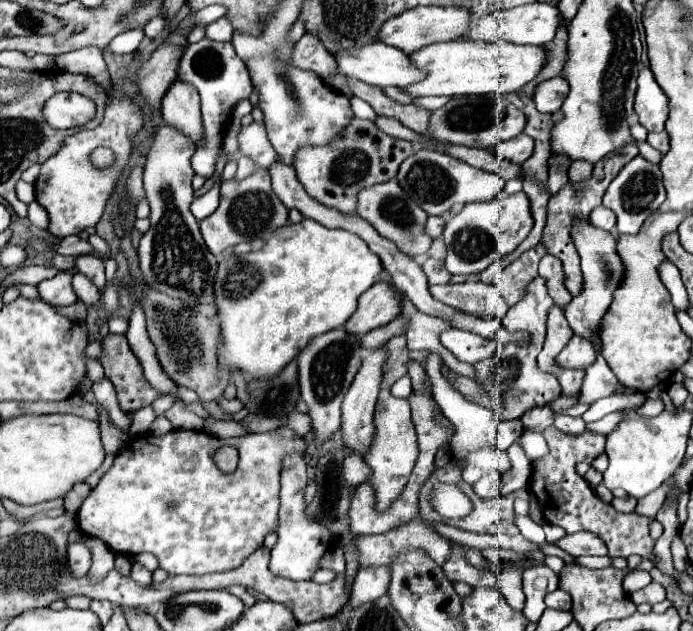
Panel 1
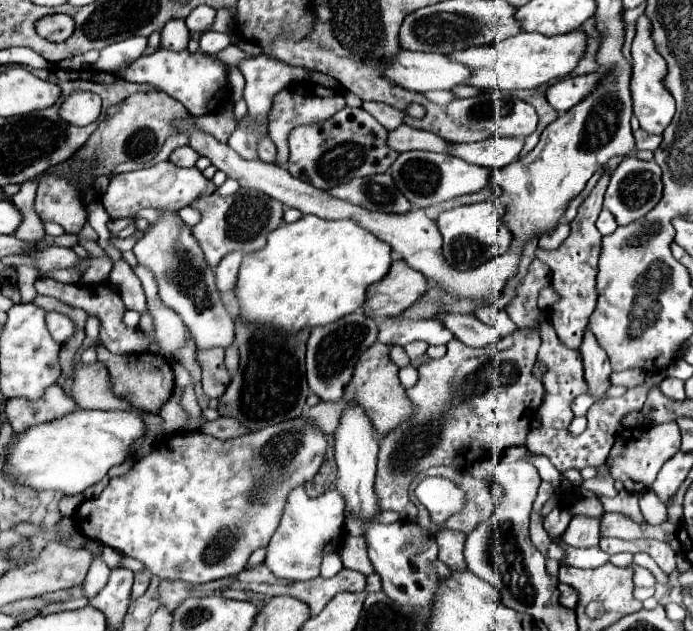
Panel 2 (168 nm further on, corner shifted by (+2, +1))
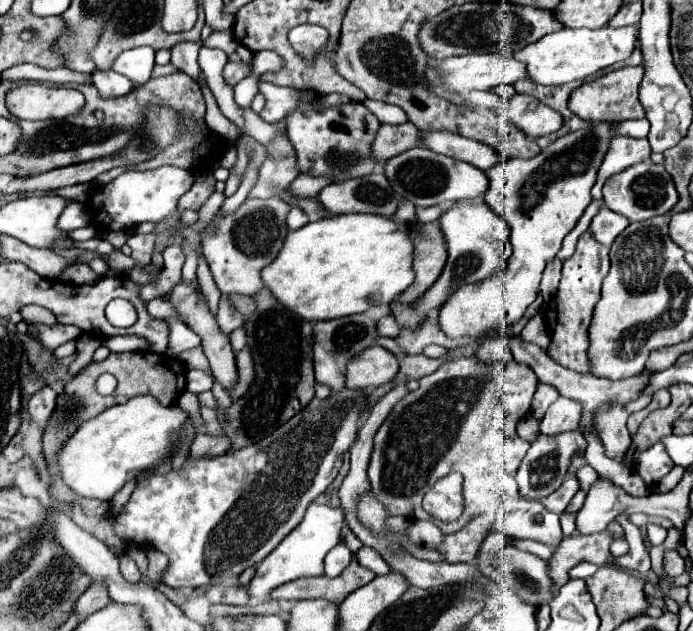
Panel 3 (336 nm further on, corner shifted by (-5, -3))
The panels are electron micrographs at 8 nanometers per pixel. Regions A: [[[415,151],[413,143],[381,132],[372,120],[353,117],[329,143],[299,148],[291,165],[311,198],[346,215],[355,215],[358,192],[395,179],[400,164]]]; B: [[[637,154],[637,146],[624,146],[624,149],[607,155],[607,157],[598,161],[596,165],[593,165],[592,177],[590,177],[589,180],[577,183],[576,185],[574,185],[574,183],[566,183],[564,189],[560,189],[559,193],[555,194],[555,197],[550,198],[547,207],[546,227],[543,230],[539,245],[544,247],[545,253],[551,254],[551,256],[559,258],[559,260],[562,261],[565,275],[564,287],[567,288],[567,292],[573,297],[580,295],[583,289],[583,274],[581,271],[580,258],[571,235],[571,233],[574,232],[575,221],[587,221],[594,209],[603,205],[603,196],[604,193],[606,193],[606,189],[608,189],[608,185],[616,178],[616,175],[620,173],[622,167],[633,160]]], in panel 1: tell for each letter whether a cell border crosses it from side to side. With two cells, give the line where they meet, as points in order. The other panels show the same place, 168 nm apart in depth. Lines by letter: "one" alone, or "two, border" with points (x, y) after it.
A: one
B: one

